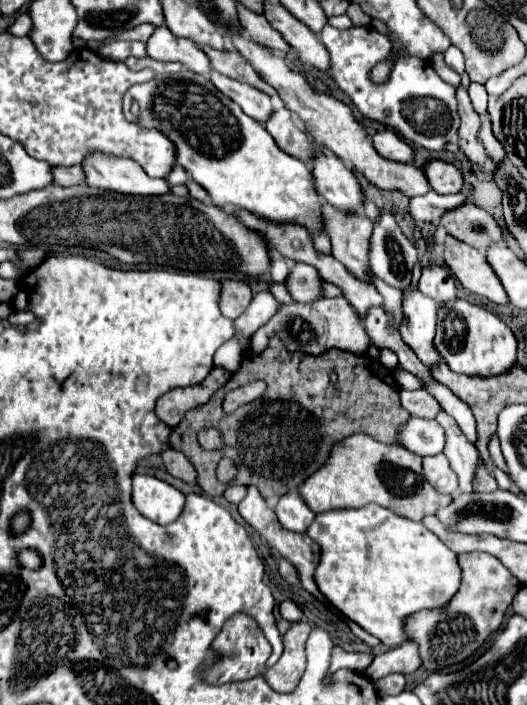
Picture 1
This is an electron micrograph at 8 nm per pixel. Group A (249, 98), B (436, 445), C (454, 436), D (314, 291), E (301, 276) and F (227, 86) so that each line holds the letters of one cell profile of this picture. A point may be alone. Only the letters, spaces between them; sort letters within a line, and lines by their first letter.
A F
B
C
D E

